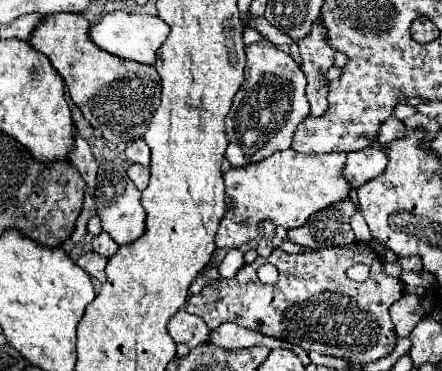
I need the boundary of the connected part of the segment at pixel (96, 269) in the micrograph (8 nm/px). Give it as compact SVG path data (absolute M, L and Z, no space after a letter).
M87 252L87 254L83 254L83 256L77 260L77 264L79 264L79 266L81 266L89 276L97 278L99 282L103 282L103 280L105 280L105 266L107 266L107 258L103 258L103 256L95 254L95 252Z

